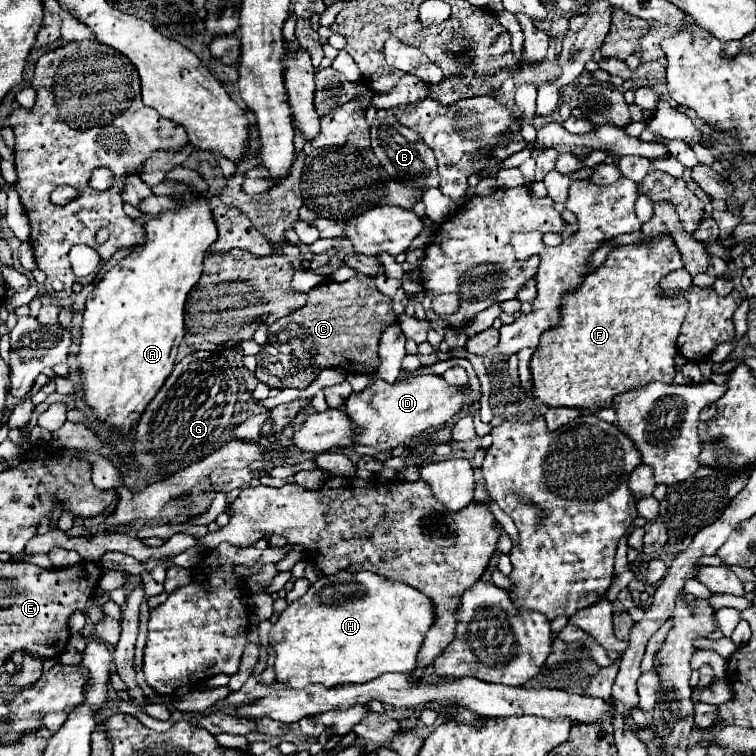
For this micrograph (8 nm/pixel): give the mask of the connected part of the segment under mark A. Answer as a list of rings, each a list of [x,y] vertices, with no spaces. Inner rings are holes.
[[[193,191],[177,193],[173,197],[185,197],[187,205],[177,211],[165,211],[157,219],[145,221],[145,247],[133,249],[129,257],[111,267],[89,293],[85,303],[81,343],[79,353],[75,355],[79,361],[83,401],[99,421],[117,429],[121,435],[127,435],[139,423],[145,407],[151,403],[151,399],[157,395],[157,391],[173,371],[177,347],[185,335],[183,315],[187,293],[199,281],[205,251],[217,239],[217,227],[207,199],[201,201],[199,197],[193,197]]]

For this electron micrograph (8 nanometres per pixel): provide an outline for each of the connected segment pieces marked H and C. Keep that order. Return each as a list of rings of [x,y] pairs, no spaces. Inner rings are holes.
[[[347,571],[319,577],[303,597],[287,605],[269,631],[269,645],[275,649],[275,681],[283,683],[285,687],[303,689],[309,683],[319,683],[325,687],[367,683],[387,671],[411,673],[417,667],[417,651],[431,625],[431,599],[405,583],[387,581],[375,573]]]
[[[357,275],[345,283],[321,283],[307,293],[307,303],[303,307],[285,317],[285,337],[283,333],[279,335],[277,323],[269,327],[265,349],[261,345],[257,353],[255,377],[269,387],[283,389],[295,387],[295,383],[297,387],[307,387],[317,377],[317,369],[323,367],[347,369],[345,373],[375,373],[381,363],[377,357],[379,337],[393,321],[391,299],[377,291],[371,277]]]

